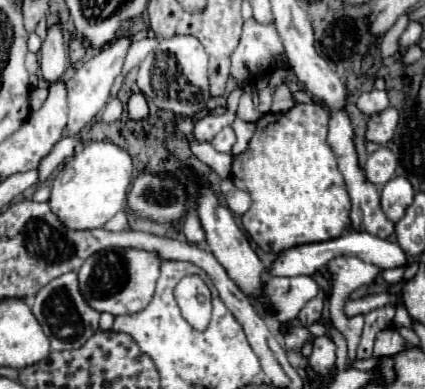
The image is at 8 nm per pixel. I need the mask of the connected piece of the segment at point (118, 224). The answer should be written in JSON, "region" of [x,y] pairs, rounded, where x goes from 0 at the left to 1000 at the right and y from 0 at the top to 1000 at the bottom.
{"region":[[[280,545],[280,550],[271,550],[247,581],[242,581],[247,591],[271,591],[271,596],[294,596],[294,591],[308,591],[308,581],[304,581],[304,566],[299,566],[299,550],[294,545]]]}

